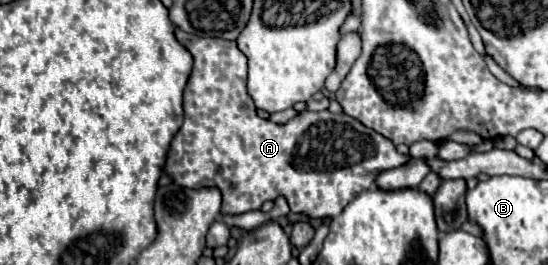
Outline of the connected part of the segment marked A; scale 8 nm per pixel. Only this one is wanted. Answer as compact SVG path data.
M180 28L174 30L174 36L192 54L194 68L184 88L184 124L172 138L164 172L178 186L194 190L206 186L218 188L222 192L222 214L260 210L264 202L284 196L290 204L290 210L296 214L318 220L336 218L346 208L346 202L358 194L358 190L368 190L374 184L382 170L392 170L394 166L402 166L402 162L406 162L408 154L396 152L396 146L390 140L366 128L348 114L306 110L286 124L272 124L270 120L260 118L252 98L246 92L246 56L242 50L238 50L234 40L202 38L196 34L186 34Z

